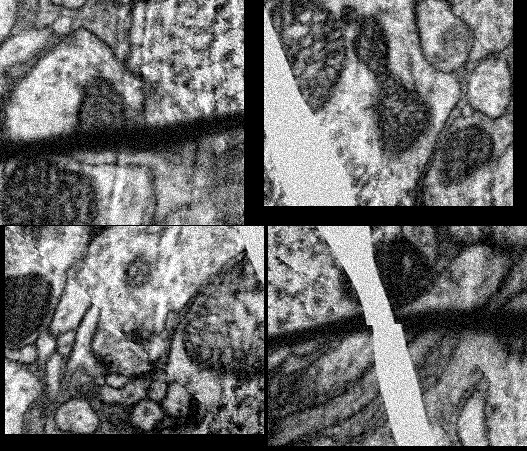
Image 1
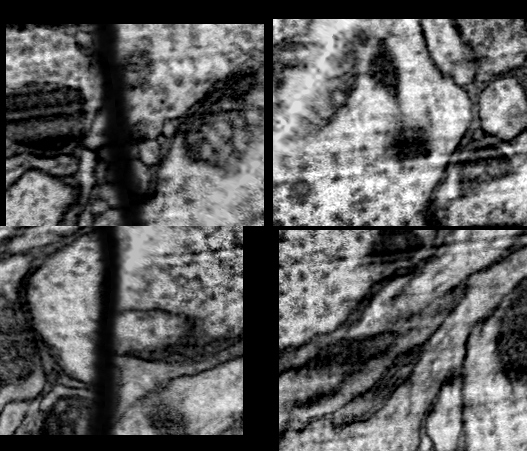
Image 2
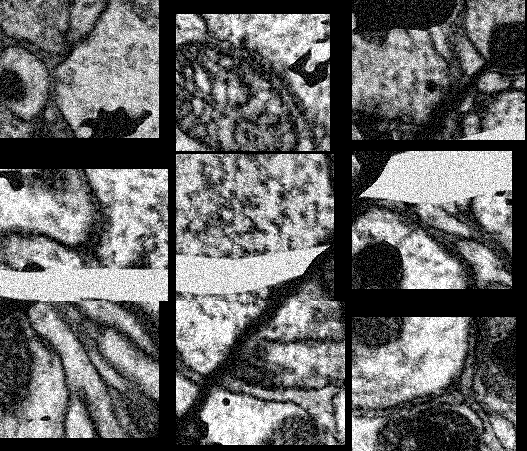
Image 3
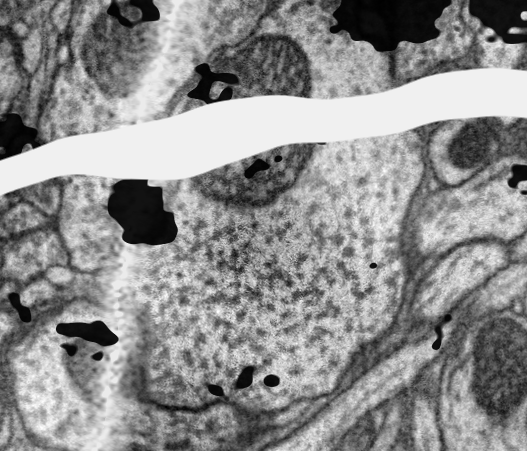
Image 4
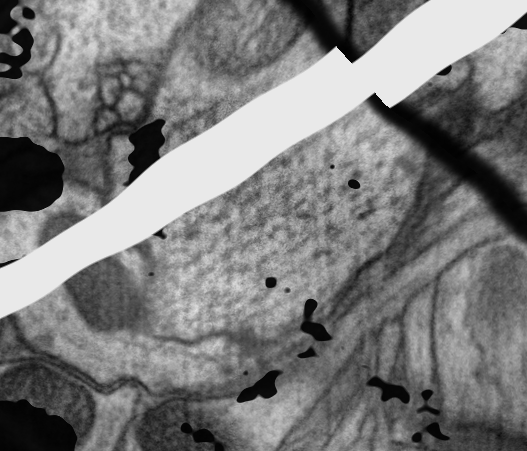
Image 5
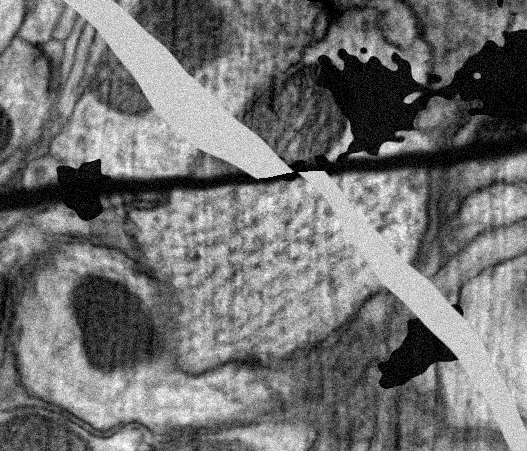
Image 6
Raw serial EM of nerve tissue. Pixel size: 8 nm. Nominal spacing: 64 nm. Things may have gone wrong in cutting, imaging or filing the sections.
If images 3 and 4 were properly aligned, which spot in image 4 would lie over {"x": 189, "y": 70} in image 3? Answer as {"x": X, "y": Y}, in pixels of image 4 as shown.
{"x": 279, "y": 63}

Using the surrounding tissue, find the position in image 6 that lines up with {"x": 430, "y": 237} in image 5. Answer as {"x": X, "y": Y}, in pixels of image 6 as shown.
{"x": 447, "y": 254}

